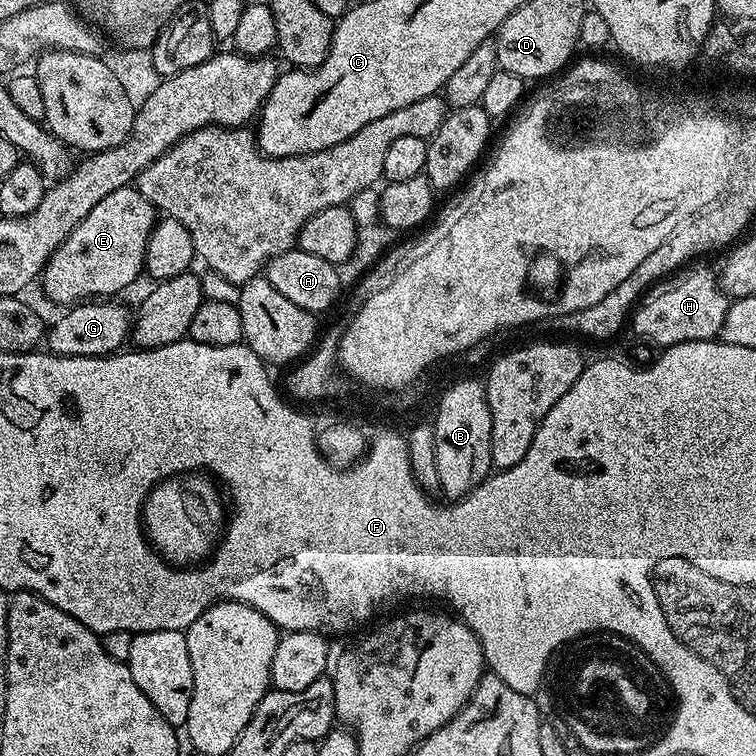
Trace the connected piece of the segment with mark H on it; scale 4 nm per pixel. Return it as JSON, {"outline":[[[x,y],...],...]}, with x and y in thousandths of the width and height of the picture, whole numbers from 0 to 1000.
{"outline":[[[921,352],[906,353],[864,376],[847,393],[833,418],[833,434],[836,429],[848,451],[880,462],[902,452],[946,450],[951,446],[955,426],[963,414],[964,393],[954,381],[946,358],[915,353]]]}

